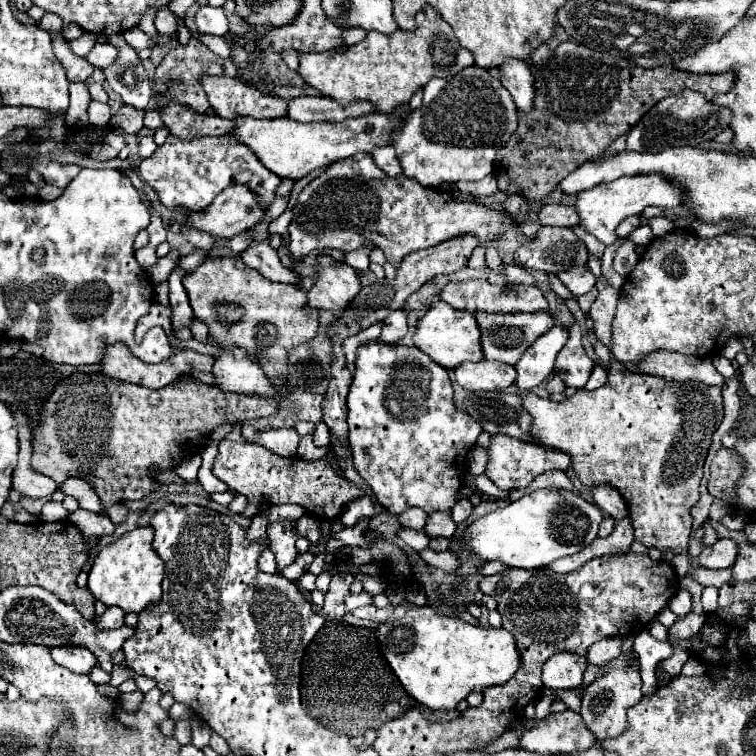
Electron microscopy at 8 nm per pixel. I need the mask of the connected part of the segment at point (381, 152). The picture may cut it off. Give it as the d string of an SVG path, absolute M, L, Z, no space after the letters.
M382 147L382 149L376 149L376 151L372 153L372 157L374 157L376 165L378 165L378 167L382 167L382 169L384 169L384 173L386 173L388 177L398 177L398 175L402 173L400 161L398 161L396 151L394 151L392 147Z

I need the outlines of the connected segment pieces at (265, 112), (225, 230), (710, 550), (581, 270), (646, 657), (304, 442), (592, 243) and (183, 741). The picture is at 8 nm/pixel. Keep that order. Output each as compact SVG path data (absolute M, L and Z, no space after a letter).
M202 77L202 87L212 109L218 111L218 115L224 119L272 119L284 117L288 113L288 105L284 99L264 95L260 89L232 77Z
M230 185L200 213L190 213L186 227L230 239L264 217L256 205L256 195L246 185Z
M718 539L716 545L710 545L702 551L700 563L706 569L726 569L732 567L738 555L738 543L732 539Z
M574 267L574 269L562 271L558 273L558 279L570 289L570 293L574 293L574 297L588 293L596 285L596 277L590 273L588 267Z
M640 631L634 637L634 651L640 655L640 675L642 675L642 693L650 695L656 689L656 675L654 669L662 659L672 655L672 645L654 639L648 631Z
M305 435L300 439L297 454L300 458L306 461L315 461L324 457L330 447L316 447L313 443L312 435Z
M573 227L572 229L577 237L585 243L589 253L601 259L606 246L601 243L594 235L588 233L583 228Z
M176 721L174 739L176 739L180 745L188 745L188 743L190 743L190 739L192 739L192 733L190 733L190 721Z

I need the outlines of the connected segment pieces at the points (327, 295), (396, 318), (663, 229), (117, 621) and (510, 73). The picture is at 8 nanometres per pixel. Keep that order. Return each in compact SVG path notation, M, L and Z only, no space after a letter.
M318 257L318 263L322 269L316 275L316 285L308 291L308 307L328 309L336 317L342 317L344 309L362 289L362 283L346 263L336 263L330 257Z
M396 309L394 313L390 313L390 317L386 317L386 321L384 321L384 325L382 325L380 341L394 345L394 343L400 341L406 333L408 333L406 313L404 313L402 309Z
M652 217L652 219L648 219L648 225L652 227L654 237L662 237L674 227L674 223L670 219L666 219L666 217Z
M110 607L102 617L92 619L100 629L118 629L124 625L124 611L118 607Z
M508 59L498 71L502 75L502 85L512 93L518 111L530 111L534 105L534 77L530 67L524 61Z

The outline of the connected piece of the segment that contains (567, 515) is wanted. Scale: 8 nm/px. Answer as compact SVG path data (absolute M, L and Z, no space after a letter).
M554 487L540 489L476 519L470 529L466 529L464 543L474 551L474 555L486 561L496 559L508 567L538 569L590 545L598 535L602 519L602 511L576 493Z

